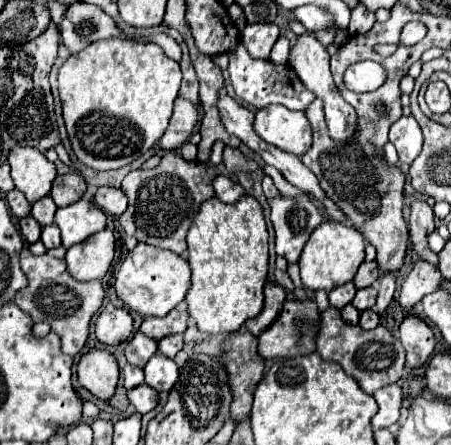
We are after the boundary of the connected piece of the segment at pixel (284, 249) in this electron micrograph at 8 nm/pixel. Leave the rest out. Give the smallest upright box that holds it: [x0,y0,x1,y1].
[268,193,324,263]

